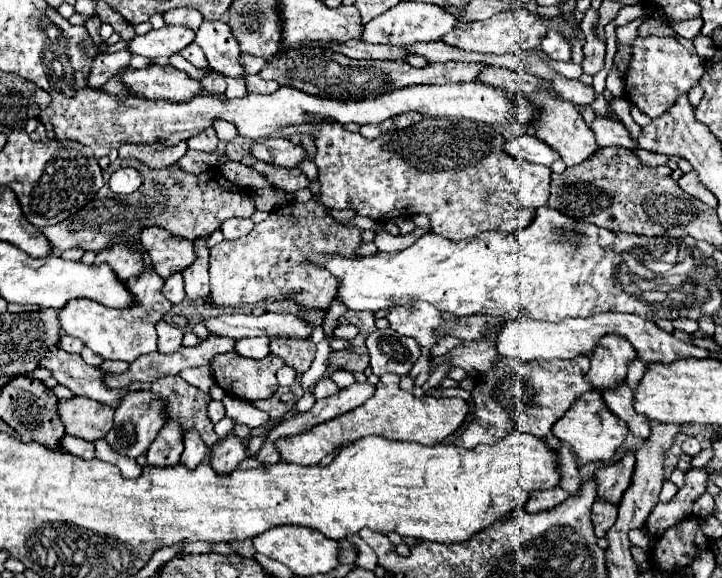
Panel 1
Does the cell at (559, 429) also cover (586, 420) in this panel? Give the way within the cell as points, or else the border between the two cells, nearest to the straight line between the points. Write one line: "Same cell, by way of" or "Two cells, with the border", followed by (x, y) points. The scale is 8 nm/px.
Same cell, by way of (572, 426)

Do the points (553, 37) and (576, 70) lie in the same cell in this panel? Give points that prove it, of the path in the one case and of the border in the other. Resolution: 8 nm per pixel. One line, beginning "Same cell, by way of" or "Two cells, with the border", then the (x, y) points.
Two cells, with the border (540, 52), (546, 53), (551, 59), (557, 61), (569, 62), (571, 60)

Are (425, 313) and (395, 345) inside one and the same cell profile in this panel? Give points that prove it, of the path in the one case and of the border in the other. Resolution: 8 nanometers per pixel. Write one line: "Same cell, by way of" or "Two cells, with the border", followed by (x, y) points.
Two cells, with the border (389, 327), (392, 328), (392, 330), (398, 332), (399, 335), (415, 338), (418, 341), (418, 344), (420, 344), (421, 348)

